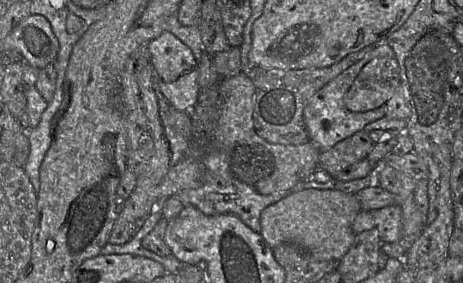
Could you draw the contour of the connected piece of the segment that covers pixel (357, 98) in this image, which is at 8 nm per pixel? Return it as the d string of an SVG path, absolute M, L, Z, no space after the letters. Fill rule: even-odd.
M377 57L367 63L356 76L344 96L352 112L365 112L384 105L401 85L398 61L395 57Z

